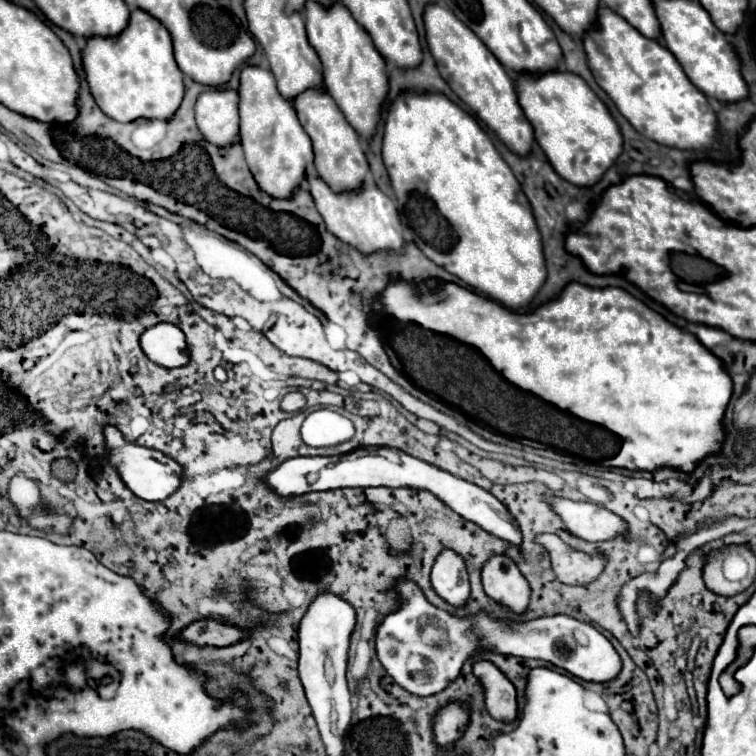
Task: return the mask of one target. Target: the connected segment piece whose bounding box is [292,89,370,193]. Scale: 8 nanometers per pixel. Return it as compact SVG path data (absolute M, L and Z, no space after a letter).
M308 89L294 99L292 107L296 109L304 131L312 139L318 177L336 193L360 191L368 173L370 173L370 167L368 167L366 155L362 151L358 133L348 125L348 121L340 113L338 105L332 101L332 97L328 97L326 91Z

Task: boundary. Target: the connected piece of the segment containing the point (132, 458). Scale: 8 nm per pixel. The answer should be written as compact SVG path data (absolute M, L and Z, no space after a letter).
M112 425L104 429L104 435L106 435L106 445L108 445L112 465L118 469L124 483L134 491L134 495L146 501L162 501L180 487L184 471L182 471L182 465L176 463L172 457L168 457L158 449L148 449L148 447L124 441L122 433Z

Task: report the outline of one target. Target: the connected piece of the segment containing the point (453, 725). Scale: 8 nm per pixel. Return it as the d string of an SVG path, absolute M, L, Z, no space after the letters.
M458 701L440 709L438 715L434 717L434 723L432 723L436 743L440 747L450 747L462 735L462 729L468 721L470 721L470 713Z

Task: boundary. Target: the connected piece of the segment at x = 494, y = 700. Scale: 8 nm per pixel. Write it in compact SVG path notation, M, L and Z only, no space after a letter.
M476 661L472 667L472 673L484 687L488 713L498 721L512 723L518 715L516 687L490 661Z

